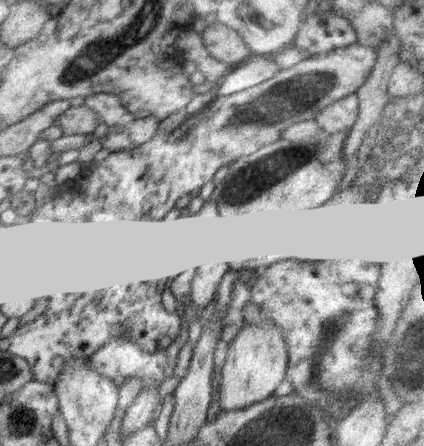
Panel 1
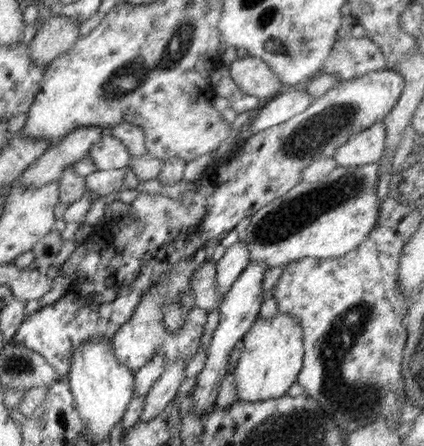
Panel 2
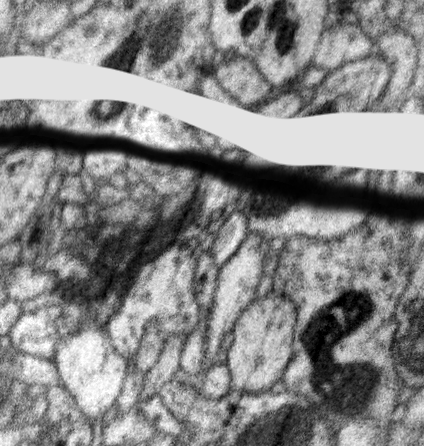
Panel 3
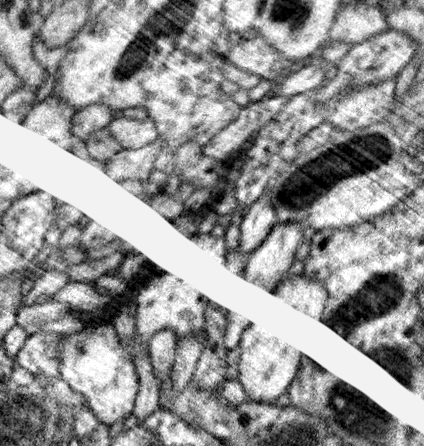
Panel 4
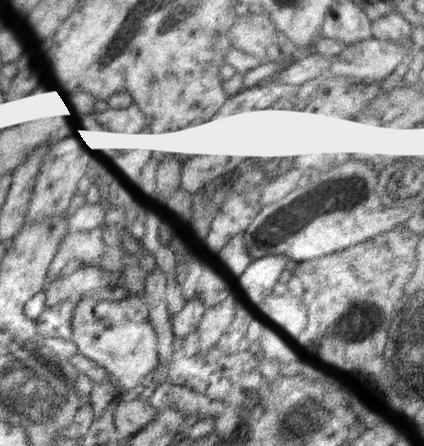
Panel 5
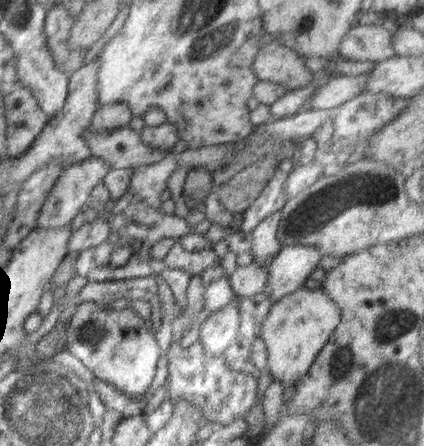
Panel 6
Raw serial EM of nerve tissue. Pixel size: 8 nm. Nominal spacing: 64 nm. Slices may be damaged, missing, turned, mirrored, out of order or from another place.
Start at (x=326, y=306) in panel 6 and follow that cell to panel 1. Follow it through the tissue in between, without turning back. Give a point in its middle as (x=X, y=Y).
(x=256, y=361)

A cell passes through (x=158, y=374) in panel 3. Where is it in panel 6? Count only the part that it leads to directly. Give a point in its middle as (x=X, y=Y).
(x=219, y=331)

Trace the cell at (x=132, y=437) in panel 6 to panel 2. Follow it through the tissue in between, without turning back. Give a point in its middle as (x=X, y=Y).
(x=148, y=436)

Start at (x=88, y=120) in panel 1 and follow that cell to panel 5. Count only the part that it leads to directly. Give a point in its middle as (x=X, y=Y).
(x=125, y=124)

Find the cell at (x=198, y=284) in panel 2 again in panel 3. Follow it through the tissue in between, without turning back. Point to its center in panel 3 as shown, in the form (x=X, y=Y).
(x=192, y=360)

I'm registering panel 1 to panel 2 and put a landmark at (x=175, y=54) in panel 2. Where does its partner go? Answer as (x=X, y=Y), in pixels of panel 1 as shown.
(x=146, y=23)

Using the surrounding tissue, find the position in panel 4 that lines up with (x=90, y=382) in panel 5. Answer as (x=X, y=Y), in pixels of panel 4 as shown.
(x=78, y=413)

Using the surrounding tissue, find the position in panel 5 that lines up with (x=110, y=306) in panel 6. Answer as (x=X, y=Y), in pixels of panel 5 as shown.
(x=114, y=296)

